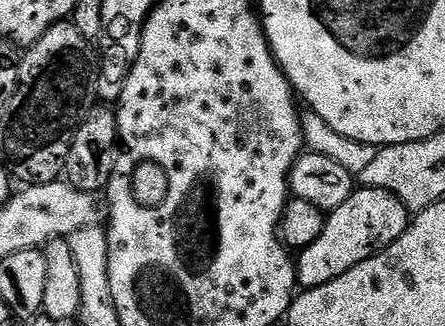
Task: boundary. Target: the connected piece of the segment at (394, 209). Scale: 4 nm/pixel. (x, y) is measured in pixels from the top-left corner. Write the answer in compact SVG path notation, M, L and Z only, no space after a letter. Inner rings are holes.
M353 189L352 194L337 210L331 211L324 219L322 236L314 240L305 250L299 251L295 259L296 280L301 287L311 288L330 284L330 280L338 280L350 268L362 264L362 260L370 260L378 252L382 252L394 240L406 232L410 221L410 212L394 196L385 190Z

